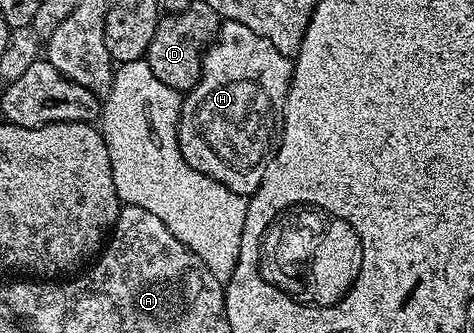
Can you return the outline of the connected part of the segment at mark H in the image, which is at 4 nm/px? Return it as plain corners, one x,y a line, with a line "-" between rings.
224,20
216,39
208,45
200,61
200,80
186,93
180,105
176,137
182,158
194,170
222,182
240,196
251,197
258,190
265,167
280,143
284,126
284,103
292,85
293,61
283,56
242,22

